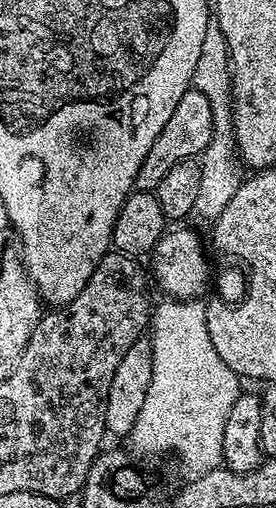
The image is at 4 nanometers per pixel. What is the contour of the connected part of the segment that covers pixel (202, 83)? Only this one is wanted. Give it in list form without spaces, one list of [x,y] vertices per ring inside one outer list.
[[[210,21],[207,25],[207,34],[203,36],[203,49],[199,49],[199,65],[195,65],[192,86],[199,93],[203,93],[203,97],[207,97],[213,110],[213,136],[207,149],[199,156],[201,184],[195,211],[198,216],[201,214],[203,218],[209,219],[208,221],[216,221],[223,213],[223,209],[227,209],[227,201],[235,197],[235,189],[239,189],[239,185],[243,182],[242,168],[239,166],[239,156],[233,141],[229,50],[221,27],[216,21]]]

